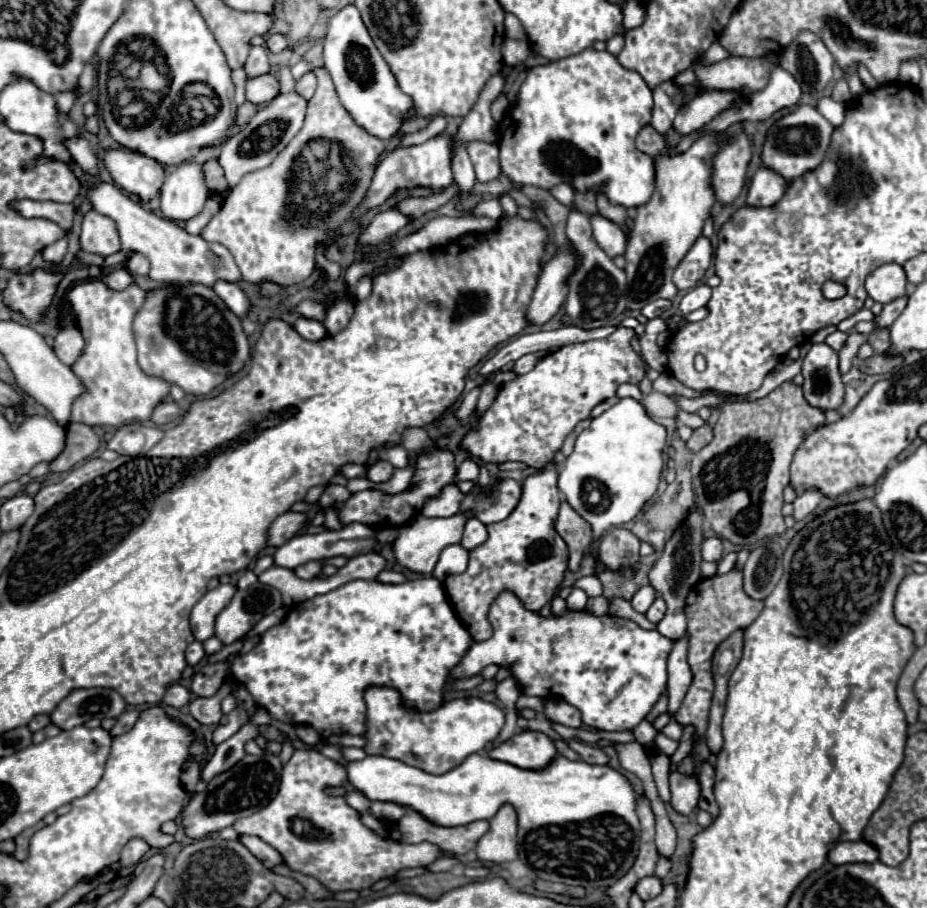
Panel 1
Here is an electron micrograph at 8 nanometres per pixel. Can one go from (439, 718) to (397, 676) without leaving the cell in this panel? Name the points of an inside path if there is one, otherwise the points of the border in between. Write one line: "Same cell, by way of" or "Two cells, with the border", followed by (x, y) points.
Two cells, with the border (363, 696), (364, 691), (370, 685), (379, 685), (400, 690), (400, 695), (402, 695), (404, 701), (410, 707), (421, 712), (433, 711), (443, 702)

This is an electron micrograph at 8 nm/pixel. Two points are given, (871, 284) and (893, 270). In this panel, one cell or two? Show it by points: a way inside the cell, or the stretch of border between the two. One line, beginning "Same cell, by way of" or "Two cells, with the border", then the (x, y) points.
Same cell, by way of (882, 274)

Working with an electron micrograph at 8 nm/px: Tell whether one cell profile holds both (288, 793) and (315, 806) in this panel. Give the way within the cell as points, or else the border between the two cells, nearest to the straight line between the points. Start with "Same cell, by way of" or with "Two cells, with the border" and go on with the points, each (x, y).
Same cell, by way of (314, 792)

